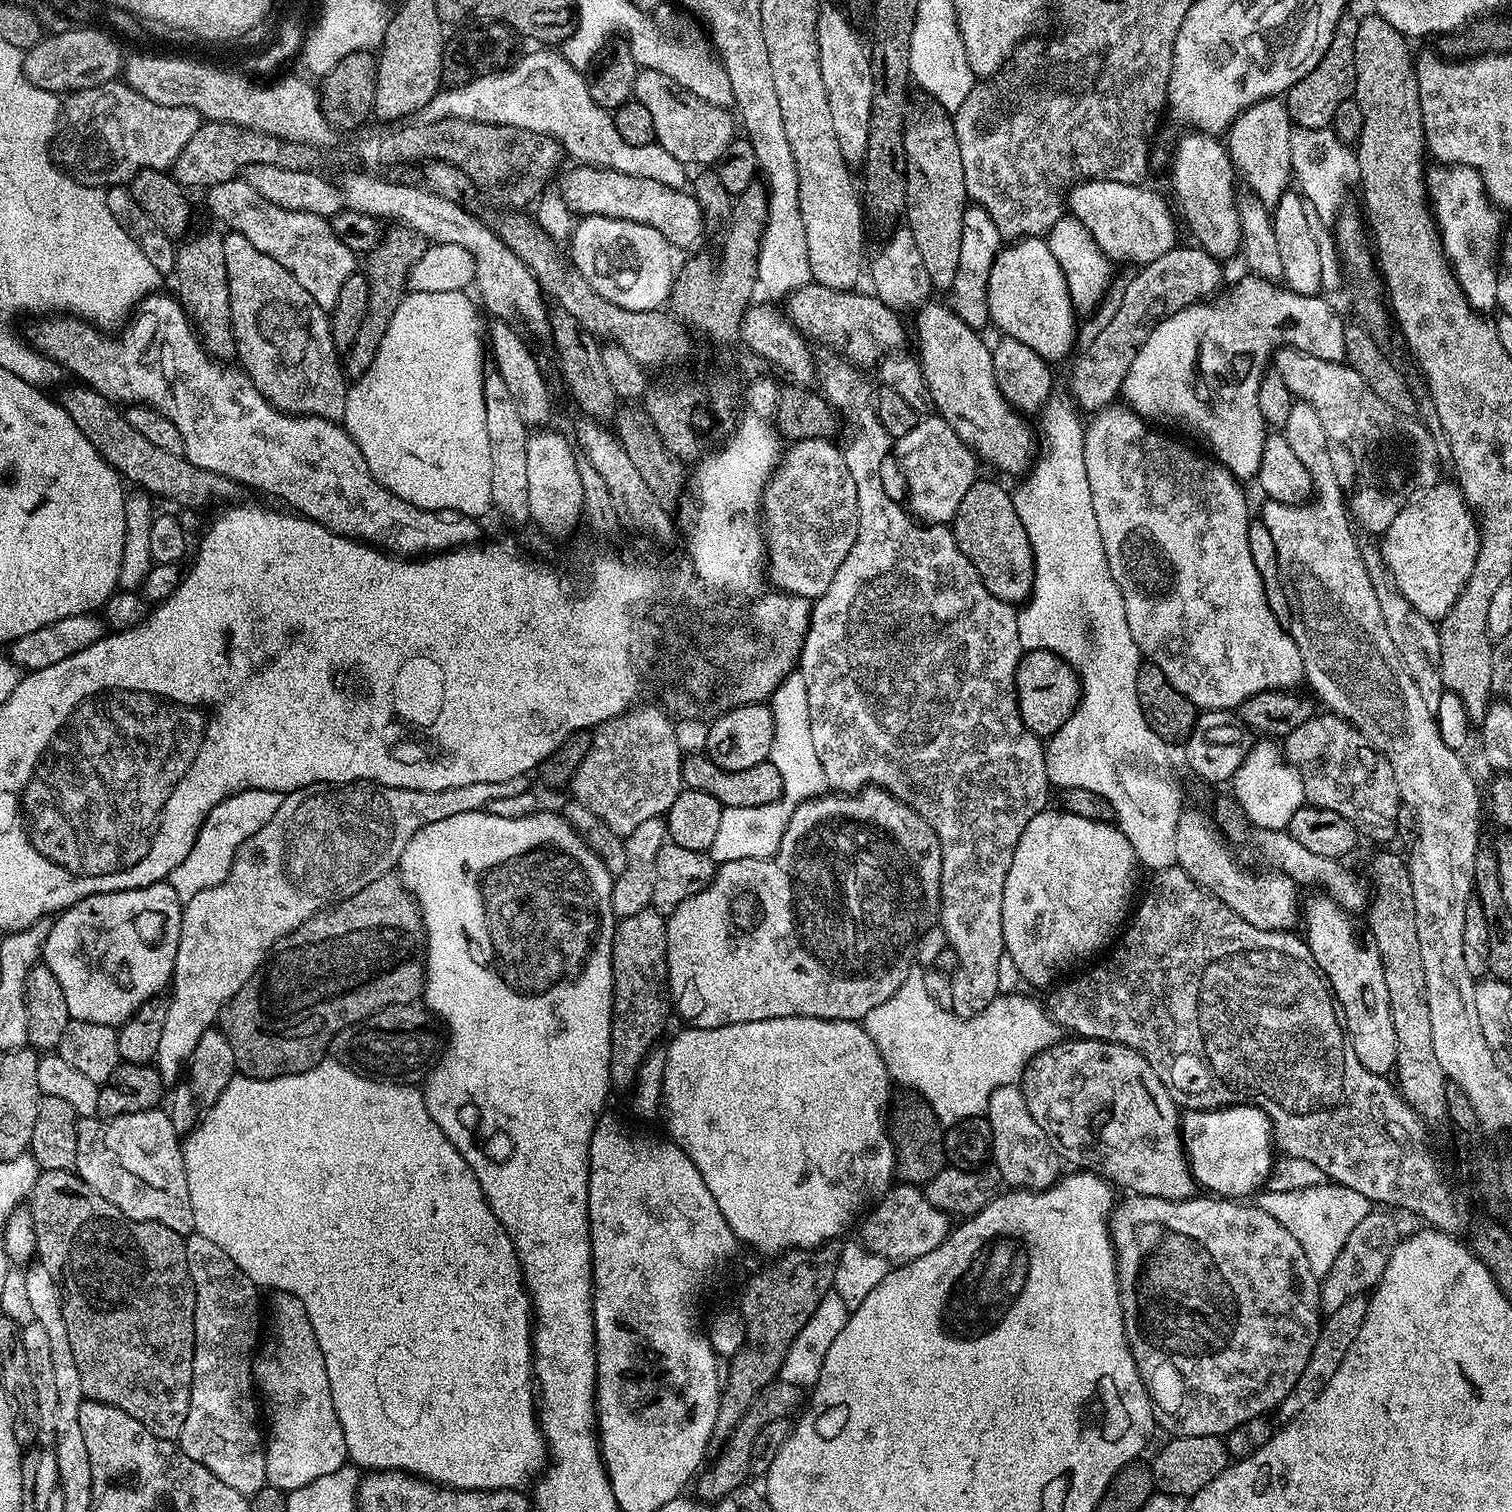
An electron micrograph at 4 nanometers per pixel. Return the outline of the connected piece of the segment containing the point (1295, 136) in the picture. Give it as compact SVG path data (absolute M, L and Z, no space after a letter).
M1299 128L1293 129L1290 134L1290 156L1293 181L1297 189L1311 206L1313 213L1324 220L1333 220L1337 217L1344 196L1346 194L1346 172L1351 169L1353 155L1351 149L1335 137L1332 130L1327 128Z

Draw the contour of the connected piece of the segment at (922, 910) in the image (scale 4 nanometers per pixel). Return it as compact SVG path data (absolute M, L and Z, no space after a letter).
M866 787L860 789L859 792L851 794L821 794L812 797L810 800L804 800L794 810L794 814L790 818L790 822L784 831L784 837L780 843L780 848L771 860L735 860L734 862L726 862L719 865L716 870L716 876L706 887L698 894L694 894L690 898L686 898L686 902L682 902L682 906L678 906L667 917L668 933L666 934L666 942L668 943L668 995L670 997L671 1007L678 1015L684 1019L685 1025L694 1028L717 1028L718 1026L726 1026L727 1024L737 1024L738 1022L754 1022L755 1020L765 1020L766 1018L786 1018L787 1016L813 1016L814 1018L822 1018L823 1020L854 1020L863 1021L866 1014L870 1014L870 1010L874 1010L874 1006L882 1006L882 1002L886 1002L894 990L898 990L898 986L902 986L902 982L906 982L906 974L914 967L916 959L916 943L918 937L918 929L923 920L933 919L934 913L940 907L940 879L942 878L942 850L938 838L934 834L934 830L926 823L913 808L908 804L903 804L898 798L894 798L888 792L883 792L881 788Z

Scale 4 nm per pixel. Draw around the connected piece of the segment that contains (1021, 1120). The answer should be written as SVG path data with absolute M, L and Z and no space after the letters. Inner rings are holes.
M1017 1085L996 1088L988 1099L985 1115L991 1126L991 1163L999 1170L1001 1181L1010 1188L1040 1191L1051 1188L1059 1179L1062 1161L1053 1144L1035 1122Z

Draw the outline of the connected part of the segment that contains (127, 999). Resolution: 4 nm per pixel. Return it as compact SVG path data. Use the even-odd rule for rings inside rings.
M161 882L142 886L141 888L131 888L121 892L95 892L85 900L79 900L77 904L71 904L59 913L52 920L52 929L46 938L46 946L42 953L43 963L47 964L50 970L54 970L54 978L58 978L58 983L62 986L62 995L66 997L66 1010L73 1020L82 1022L98 1022L99 1024L110 1024L119 1026L136 1013L136 1008L146 1002L152 996L161 995L169 987L174 970L174 962L178 954L178 938L180 937L180 923L182 922L182 901L178 898L175 887L171 883Z

